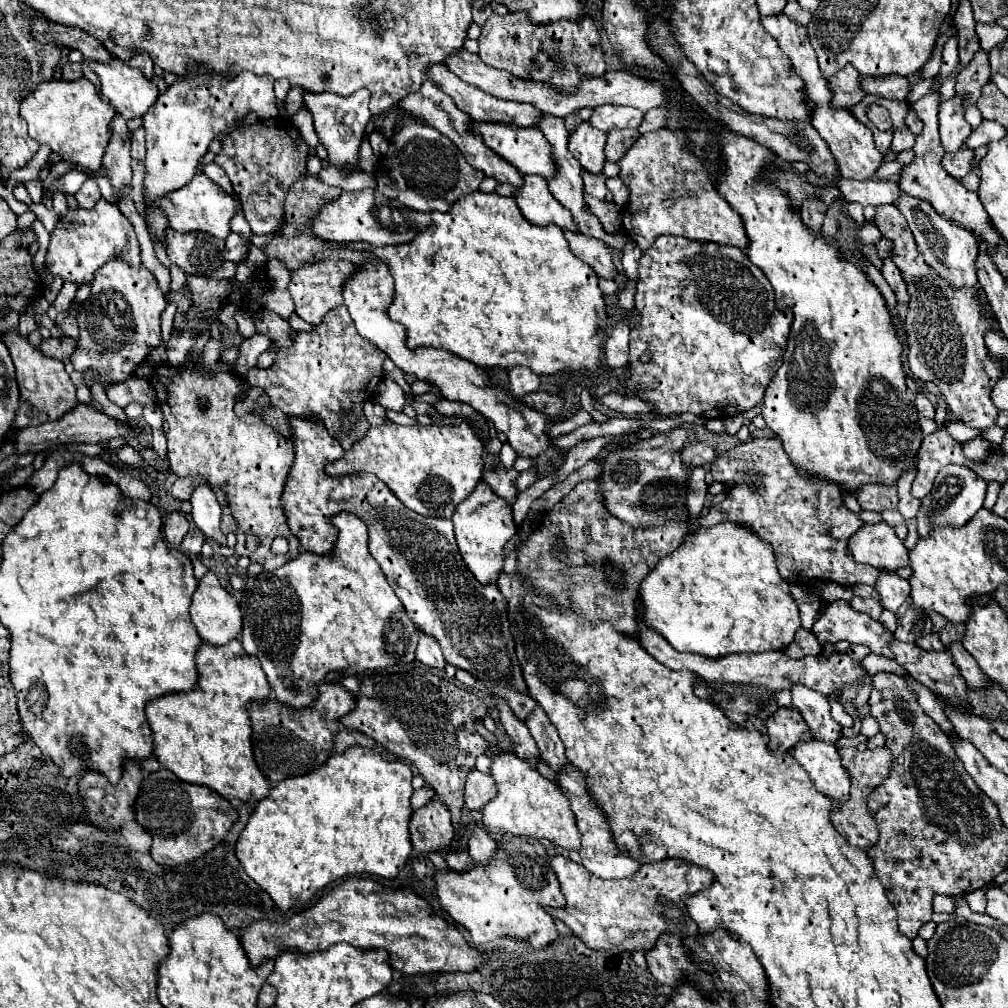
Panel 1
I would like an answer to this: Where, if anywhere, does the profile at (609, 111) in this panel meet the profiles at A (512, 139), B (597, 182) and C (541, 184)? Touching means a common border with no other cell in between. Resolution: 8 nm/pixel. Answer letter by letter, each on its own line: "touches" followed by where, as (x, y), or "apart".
A: apart
B: apart
C: apart

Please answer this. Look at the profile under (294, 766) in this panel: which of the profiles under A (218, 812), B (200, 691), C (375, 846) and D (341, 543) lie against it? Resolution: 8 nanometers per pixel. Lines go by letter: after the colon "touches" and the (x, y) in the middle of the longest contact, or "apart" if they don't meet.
A: apart
B: touches (250, 739)
C: touches (302, 774)
D: touches (312, 702)

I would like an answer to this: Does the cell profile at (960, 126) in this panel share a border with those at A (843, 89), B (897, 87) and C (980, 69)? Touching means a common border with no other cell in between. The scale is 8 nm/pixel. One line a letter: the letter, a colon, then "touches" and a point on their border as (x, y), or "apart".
A: apart
B: apart
C: touches (961, 101)

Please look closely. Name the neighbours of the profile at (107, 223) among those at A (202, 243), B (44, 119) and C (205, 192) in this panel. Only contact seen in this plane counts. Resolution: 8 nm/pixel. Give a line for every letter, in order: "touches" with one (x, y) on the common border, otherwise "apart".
A: apart
B: apart
C: apart

